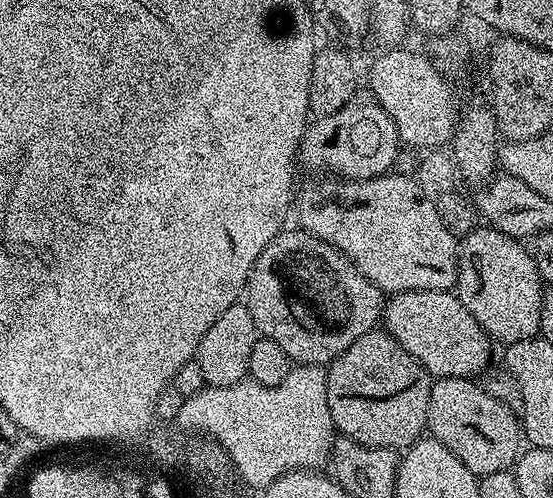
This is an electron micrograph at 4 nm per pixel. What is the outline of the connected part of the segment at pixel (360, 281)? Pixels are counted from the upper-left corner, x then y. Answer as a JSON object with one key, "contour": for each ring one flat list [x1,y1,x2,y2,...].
{"contour":[[288,229,280,230,279,234,275,236,275,240,261,252,257,257,257,261,252,265,245,288,245,306,249,309,249,313,253,313,253,325,255,326,256,332,258,332,260,336,275,339,277,345,281,345,281,349,285,349,285,353,296,364,330,365,337,356,345,353,345,349,349,349,349,345,353,345,353,341,357,341,357,337,368,335,376,324,378,324,375,322,377,322,378,319,380,322,381,316,385,311,385,295,378,287,374,287,372,283,355,268,355,264,343,256,333,245,321,241,316,235,311,235,302,229,294,229,295,231,287,230]]}

